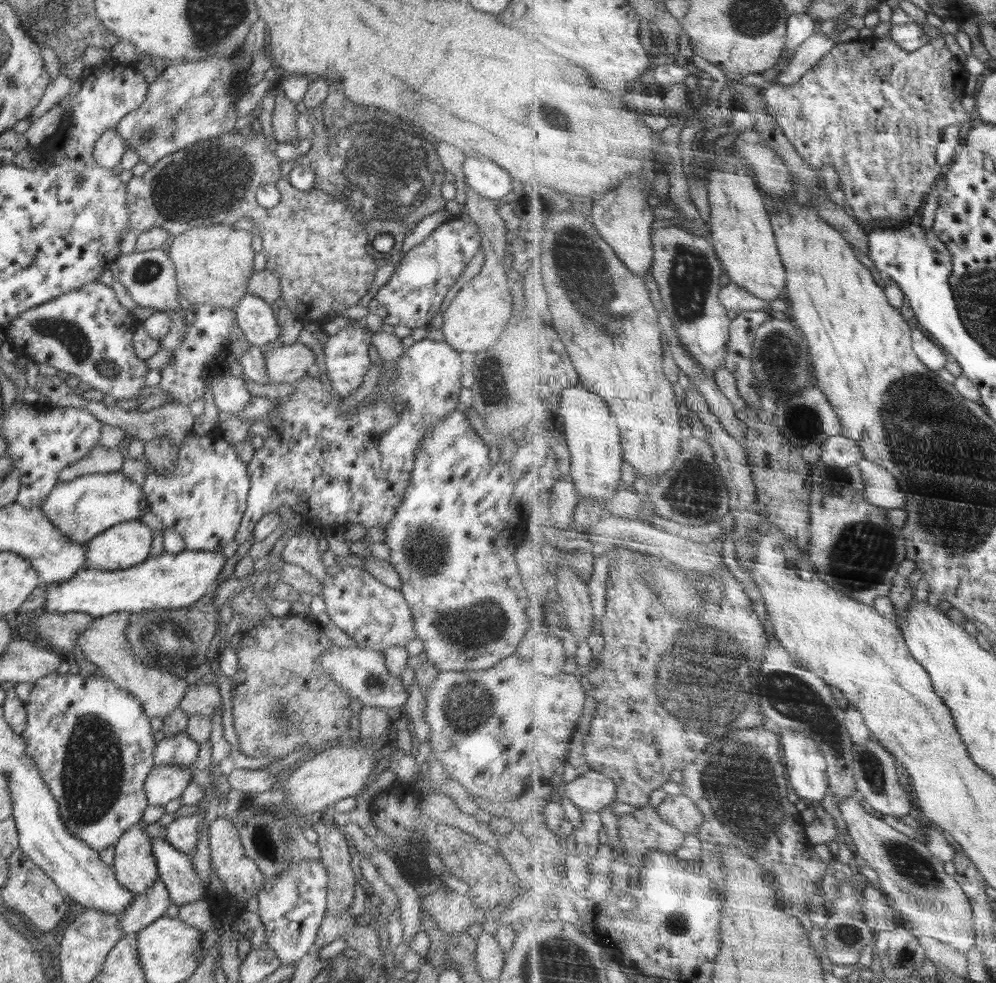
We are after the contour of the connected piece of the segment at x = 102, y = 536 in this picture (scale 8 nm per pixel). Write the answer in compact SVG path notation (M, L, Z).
M135 518L128 522L120 522L96 535L86 543L85 554L87 565L99 570L120 571L136 567L140 562L151 557L153 533L150 527L140 519Z

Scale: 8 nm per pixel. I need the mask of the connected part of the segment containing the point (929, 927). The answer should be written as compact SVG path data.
M859 792L849 796L840 806L847 832L857 845L857 857L864 859L879 876L881 889L890 897L897 913L908 918L912 934L920 938L930 936L968 956L977 946L975 908L971 898L956 876L946 872L946 862L940 860L924 840L909 837L900 829L873 816L864 808Z

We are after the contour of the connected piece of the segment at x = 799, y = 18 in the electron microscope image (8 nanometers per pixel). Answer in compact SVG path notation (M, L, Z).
M804 13L791 15L789 20L789 39L787 40L787 48L784 54L784 57L788 59L786 63L781 59L782 63L778 66L781 67L779 76L782 76L782 72L788 68L800 46L818 32L819 24L819 21L811 15L805 15Z

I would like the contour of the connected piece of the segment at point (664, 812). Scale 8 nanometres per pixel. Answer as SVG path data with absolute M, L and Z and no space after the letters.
M668 795L658 807L660 816L685 833L699 836L705 823L705 814L688 795Z

